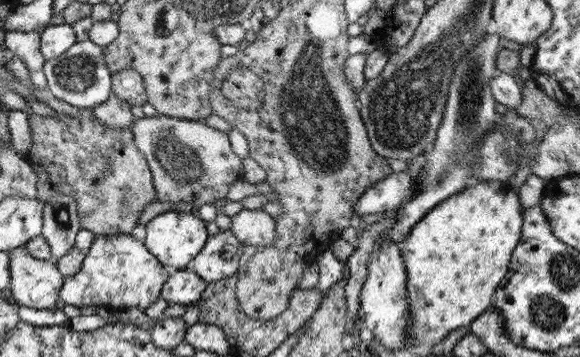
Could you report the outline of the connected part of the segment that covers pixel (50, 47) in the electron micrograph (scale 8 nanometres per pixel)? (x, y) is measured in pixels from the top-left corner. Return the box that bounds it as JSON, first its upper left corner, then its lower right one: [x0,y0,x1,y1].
[39,22,77,61]

